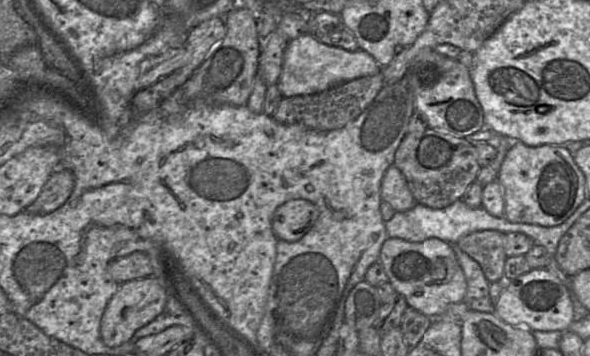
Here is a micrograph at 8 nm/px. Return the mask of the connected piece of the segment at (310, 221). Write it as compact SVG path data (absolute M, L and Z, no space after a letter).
M293 199L279 206L272 218L275 236L287 242L300 240L318 219L318 208L305 199Z

